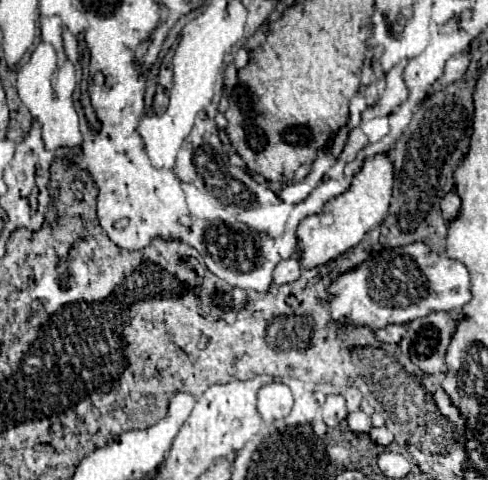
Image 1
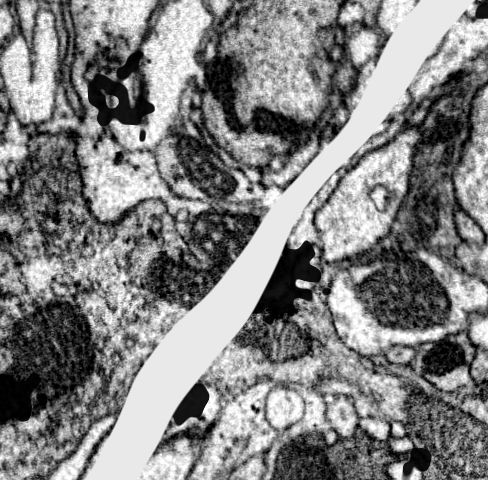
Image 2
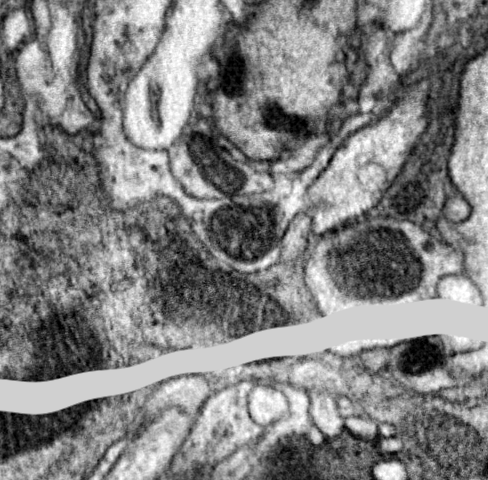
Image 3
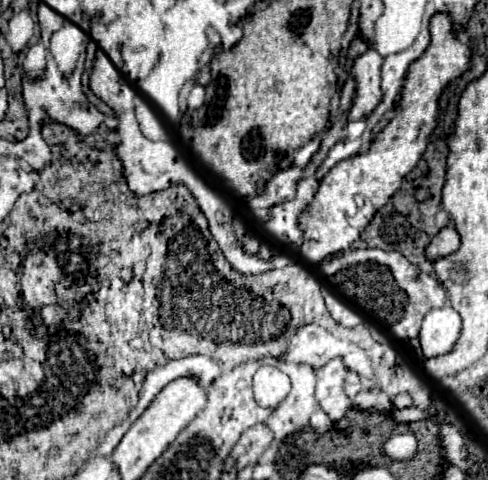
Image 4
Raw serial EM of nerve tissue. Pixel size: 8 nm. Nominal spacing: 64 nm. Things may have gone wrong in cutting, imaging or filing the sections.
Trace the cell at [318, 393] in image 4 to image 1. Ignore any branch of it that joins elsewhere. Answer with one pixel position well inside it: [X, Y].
[335, 409]

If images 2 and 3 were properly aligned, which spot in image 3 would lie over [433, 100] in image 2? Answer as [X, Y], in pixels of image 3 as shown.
[422, 76]

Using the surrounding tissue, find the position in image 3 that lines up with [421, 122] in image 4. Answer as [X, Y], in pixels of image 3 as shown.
[427, 98]

